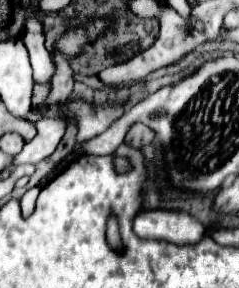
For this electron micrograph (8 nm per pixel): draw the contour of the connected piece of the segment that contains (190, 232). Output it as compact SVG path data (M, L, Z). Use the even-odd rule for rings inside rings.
M145 211L133 221L133 231L141 239L169 241L177 245L195 245L203 239L205 227L187 213Z

